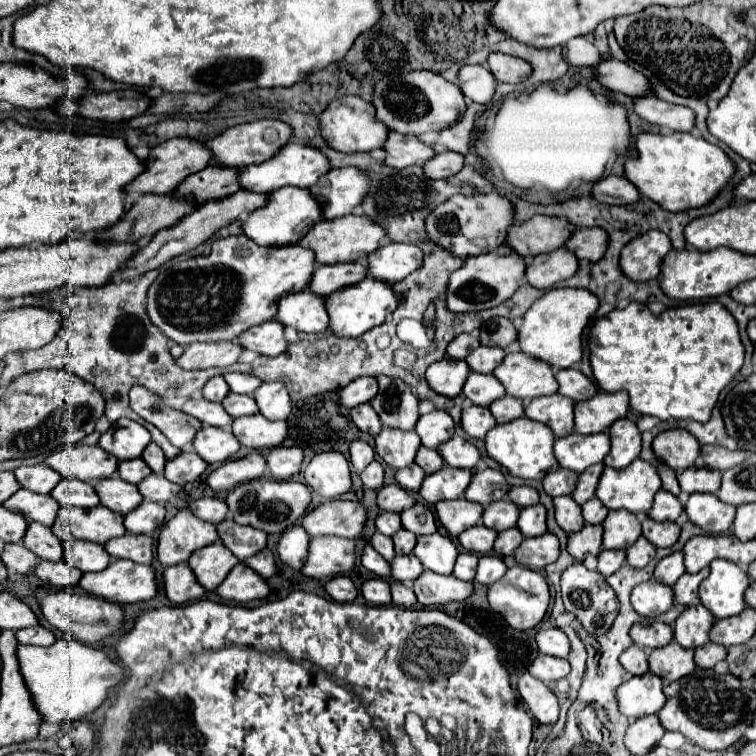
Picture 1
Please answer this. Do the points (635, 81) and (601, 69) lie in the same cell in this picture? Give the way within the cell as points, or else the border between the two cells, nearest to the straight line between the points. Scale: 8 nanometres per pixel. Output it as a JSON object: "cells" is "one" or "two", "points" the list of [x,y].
{"cells":"one","points":[[618,72]]}

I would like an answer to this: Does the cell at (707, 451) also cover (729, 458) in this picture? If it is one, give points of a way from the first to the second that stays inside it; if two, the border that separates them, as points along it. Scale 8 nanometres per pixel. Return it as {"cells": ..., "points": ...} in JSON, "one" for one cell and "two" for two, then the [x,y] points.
{"cells":"one","points":[[717,455]]}

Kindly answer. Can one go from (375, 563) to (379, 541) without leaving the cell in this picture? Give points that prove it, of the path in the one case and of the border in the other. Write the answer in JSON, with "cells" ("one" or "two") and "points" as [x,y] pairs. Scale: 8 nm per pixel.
{"cells":"two","points":[[369,543],[372,545],[372,548],[376,550],[377,553],[380,553],[388,562],[390,562]]}

